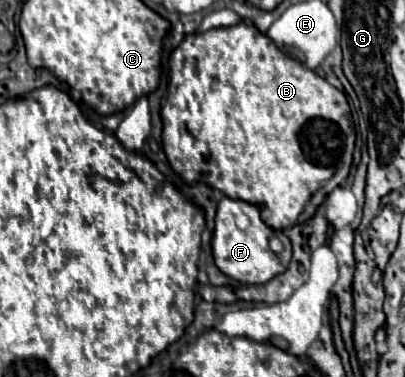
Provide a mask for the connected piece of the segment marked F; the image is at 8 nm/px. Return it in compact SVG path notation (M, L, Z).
M224 197L220 199L216 211L216 227L212 233L212 255L216 267L228 277L240 283L258 285L286 271L292 257L292 247L290 239L282 231L270 229L260 219L260 213L254 205Z

